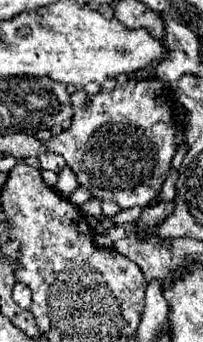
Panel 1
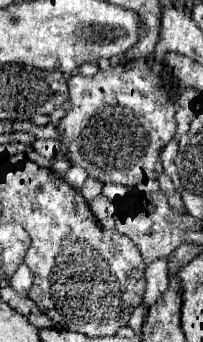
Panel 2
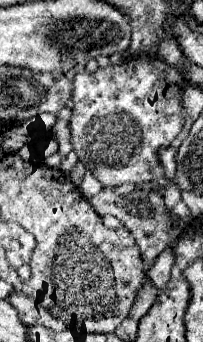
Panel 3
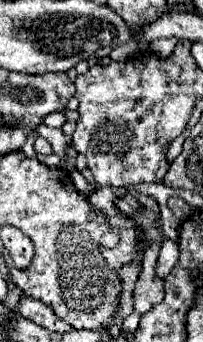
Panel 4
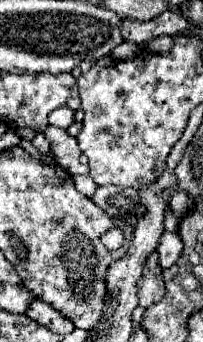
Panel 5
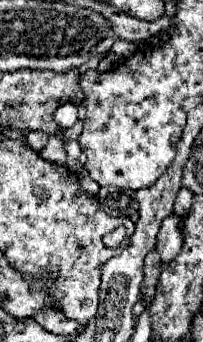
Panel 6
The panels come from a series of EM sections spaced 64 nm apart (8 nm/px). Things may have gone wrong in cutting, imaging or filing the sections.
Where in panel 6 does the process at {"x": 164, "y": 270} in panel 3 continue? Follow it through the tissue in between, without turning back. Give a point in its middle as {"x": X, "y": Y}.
{"x": 171, "y": 237}

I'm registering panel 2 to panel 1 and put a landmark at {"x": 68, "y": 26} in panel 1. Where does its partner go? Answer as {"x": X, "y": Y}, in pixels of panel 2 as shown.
{"x": 59, "y": 11}

